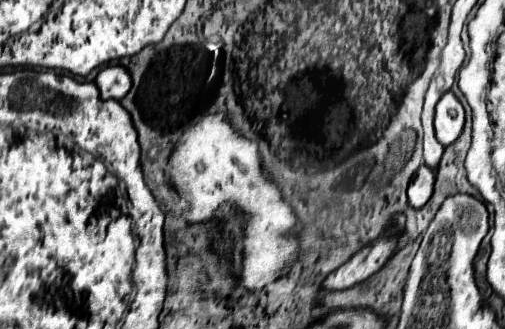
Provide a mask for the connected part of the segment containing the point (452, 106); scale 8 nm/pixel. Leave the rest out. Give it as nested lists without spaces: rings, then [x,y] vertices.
[[[452,91],[444,93],[442,99],[436,105],[436,117],[434,117],[434,127],[436,127],[436,137],[438,141],[448,147],[458,139],[464,127],[464,107],[456,99]]]

